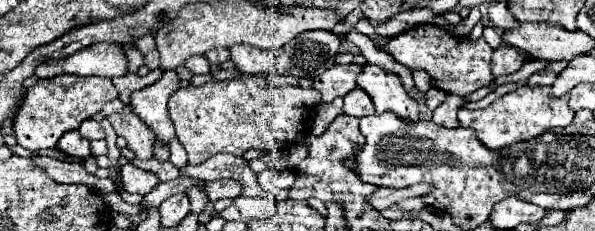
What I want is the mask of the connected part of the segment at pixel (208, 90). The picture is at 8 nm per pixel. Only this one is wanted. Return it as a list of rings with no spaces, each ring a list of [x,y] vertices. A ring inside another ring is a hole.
[[[248,74],[234,80],[224,82],[208,82],[202,86],[186,86],[178,88],[168,100],[168,114],[176,126],[176,136],[184,150],[188,152],[190,164],[202,164],[210,156],[218,152],[228,152],[234,156],[242,156],[250,148],[280,152],[288,150],[292,144],[300,140],[300,134],[306,130],[306,122],[310,112],[322,102],[320,94],[314,88],[300,86],[274,86],[268,84],[268,74]]]

